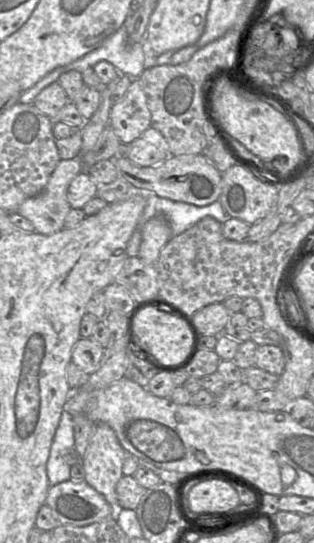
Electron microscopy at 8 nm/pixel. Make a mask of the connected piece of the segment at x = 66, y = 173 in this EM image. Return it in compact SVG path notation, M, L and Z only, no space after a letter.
M80 158L60 159L45 188L26 199L17 208L17 212L28 219L39 234L50 235L61 231L72 209L67 200L68 188L83 170Z

